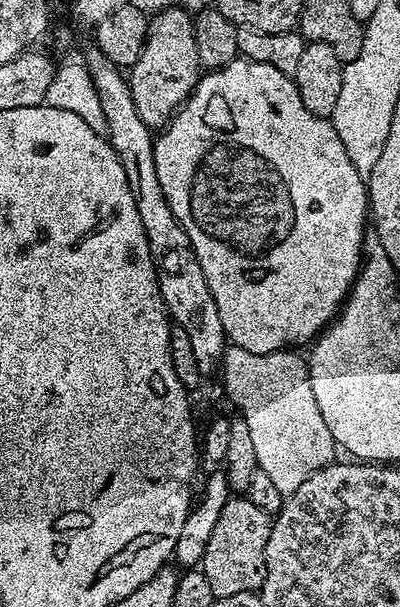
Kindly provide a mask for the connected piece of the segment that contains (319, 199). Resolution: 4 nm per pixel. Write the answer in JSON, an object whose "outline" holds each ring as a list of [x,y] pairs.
{"outline":[[[243,58],[231,60],[225,68],[205,71],[195,90],[189,94],[188,101],[155,137],[154,170],[158,170],[158,186],[162,186],[166,202],[170,202],[174,218],[182,230],[186,230],[190,246],[198,258],[198,266],[202,266],[202,274],[206,274],[206,286],[210,286],[210,294],[214,294],[214,306],[218,306],[218,318],[222,318],[225,337],[231,343],[242,346],[242,350],[250,350],[250,354],[283,352],[293,346],[300,346],[296,344],[307,345],[315,341],[339,313],[356,281],[366,235],[364,220],[366,224],[370,216],[370,205],[366,182],[358,170],[354,170],[354,162],[350,162],[346,155],[346,146],[342,146],[342,138],[338,138],[331,119],[310,114],[310,110],[302,106],[295,79],[282,74],[282,70],[274,70],[274,66]]]}

